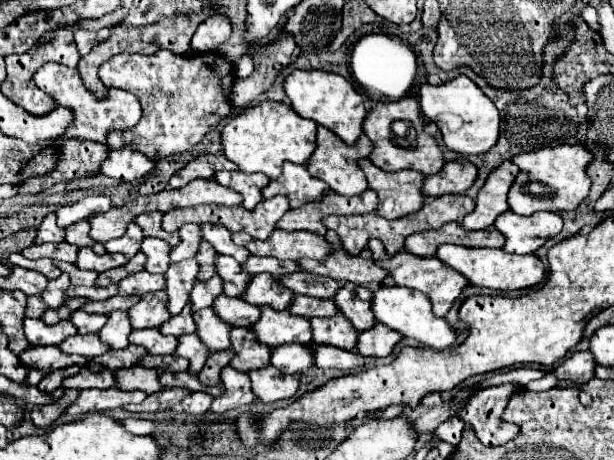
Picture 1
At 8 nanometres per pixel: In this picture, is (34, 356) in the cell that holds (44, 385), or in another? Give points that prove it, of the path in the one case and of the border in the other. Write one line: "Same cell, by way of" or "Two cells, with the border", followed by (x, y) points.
Two cells, with the border (44, 374), (51, 373), (51, 371), (56, 371), (70, 366), (79, 366), (82, 368)

